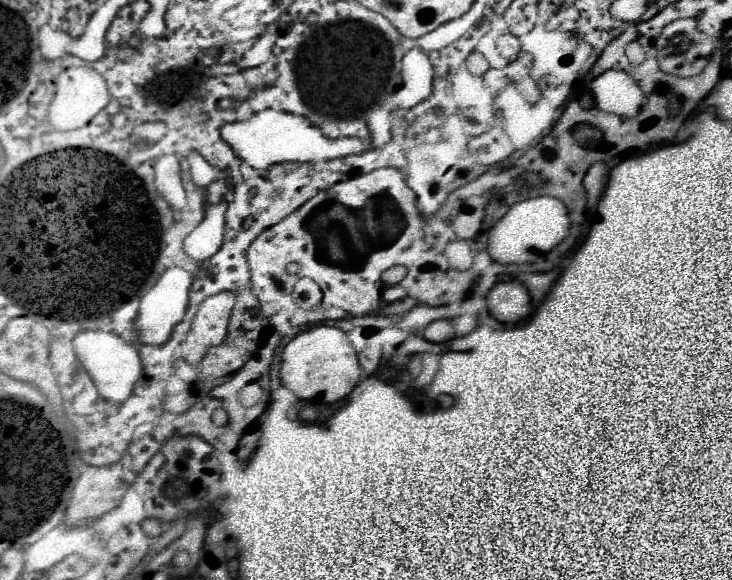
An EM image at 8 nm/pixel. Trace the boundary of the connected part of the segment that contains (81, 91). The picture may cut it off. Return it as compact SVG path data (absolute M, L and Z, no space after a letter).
M87 65L81 67L67 67L55 81L55 97L49 105L49 123L55 131L73 131L89 125L89 121L103 111L111 101L109 89L105 79Z

